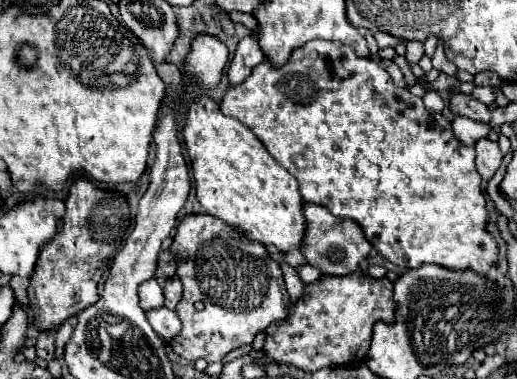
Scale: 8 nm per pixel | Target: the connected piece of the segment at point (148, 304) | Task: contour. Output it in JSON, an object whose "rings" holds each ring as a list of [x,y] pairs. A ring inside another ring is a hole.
{"rings":[[[154,278],[150,282],[144,282],[140,286],[138,294],[140,294],[140,306],[142,306],[144,312],[154,310],[158,306],[164,306],[164,292],[162,292],[160,284]]]}

